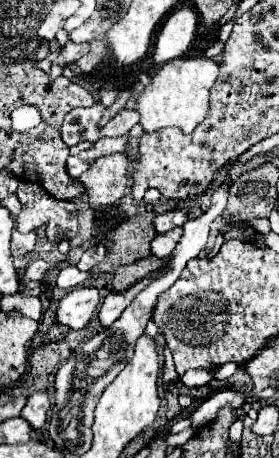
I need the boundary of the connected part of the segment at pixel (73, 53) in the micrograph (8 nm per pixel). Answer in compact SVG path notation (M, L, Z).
M67 41L65 47L61 49L59 57L55 59L55 63L59 63L59 65L75 63L75 61L81 59L87 51L89 51L89 43L73 43L73 41Z

